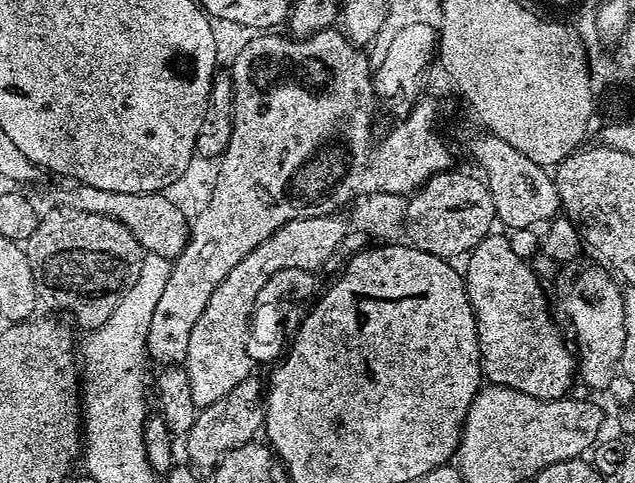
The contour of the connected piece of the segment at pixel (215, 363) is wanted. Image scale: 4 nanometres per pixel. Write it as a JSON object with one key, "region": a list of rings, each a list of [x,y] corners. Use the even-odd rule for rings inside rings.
{"region":[[[337,213],[311,218],[297,218],[284,224],[264,240],[212,292],[208,299],[208,308],[200,312],[188,339],[188,352],[184,363],[192,384],[192,400],[200,408],[208,406],[228,395],[236,384],[240,384],[252,374],[252,363],[246,347],[247,331],[251,329],[251,315],[255,311],[255,302],[260,288],[267,284],[268,278],[281,269],[300,268],[317,271],[330,257],[339,253],[339,246],[348,231],[345,217]]]}

